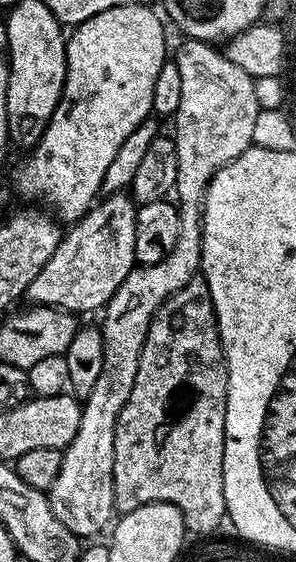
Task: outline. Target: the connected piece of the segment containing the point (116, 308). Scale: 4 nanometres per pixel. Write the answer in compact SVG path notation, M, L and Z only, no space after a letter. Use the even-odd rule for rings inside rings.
M184 40L176 50L174 61L180 77L180 99L174 115L178 156L174 198L180 208L180 235L174 252L170 252L166 260L149 266L137 265L131 270L102 311L102 372L93 390L83 399L82 423L74 440L62 452L62 466L48 491L48 503L54 516L79 538L106 530L113 521L116 512L113 504L114 432L120 409L130 400L134 376L138 376L138 360L152 317L170 295L178 293L191 278L197 277L202 256L204 193L215 174L252 145L254 124L262 109L255 81L213 43Z

